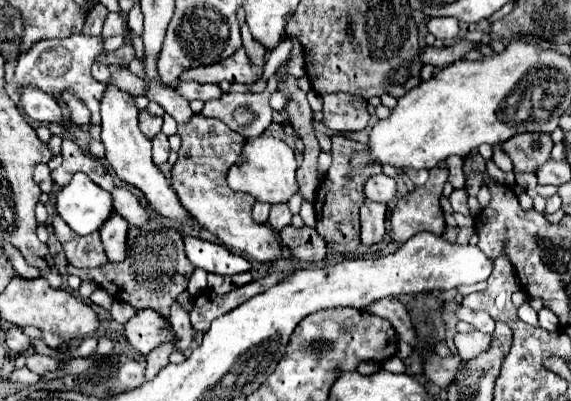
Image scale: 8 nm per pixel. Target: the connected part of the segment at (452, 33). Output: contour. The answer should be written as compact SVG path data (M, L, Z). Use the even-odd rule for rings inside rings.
M428 18L426 28L438 40L454 40L458 36L458 20L456 18Z

